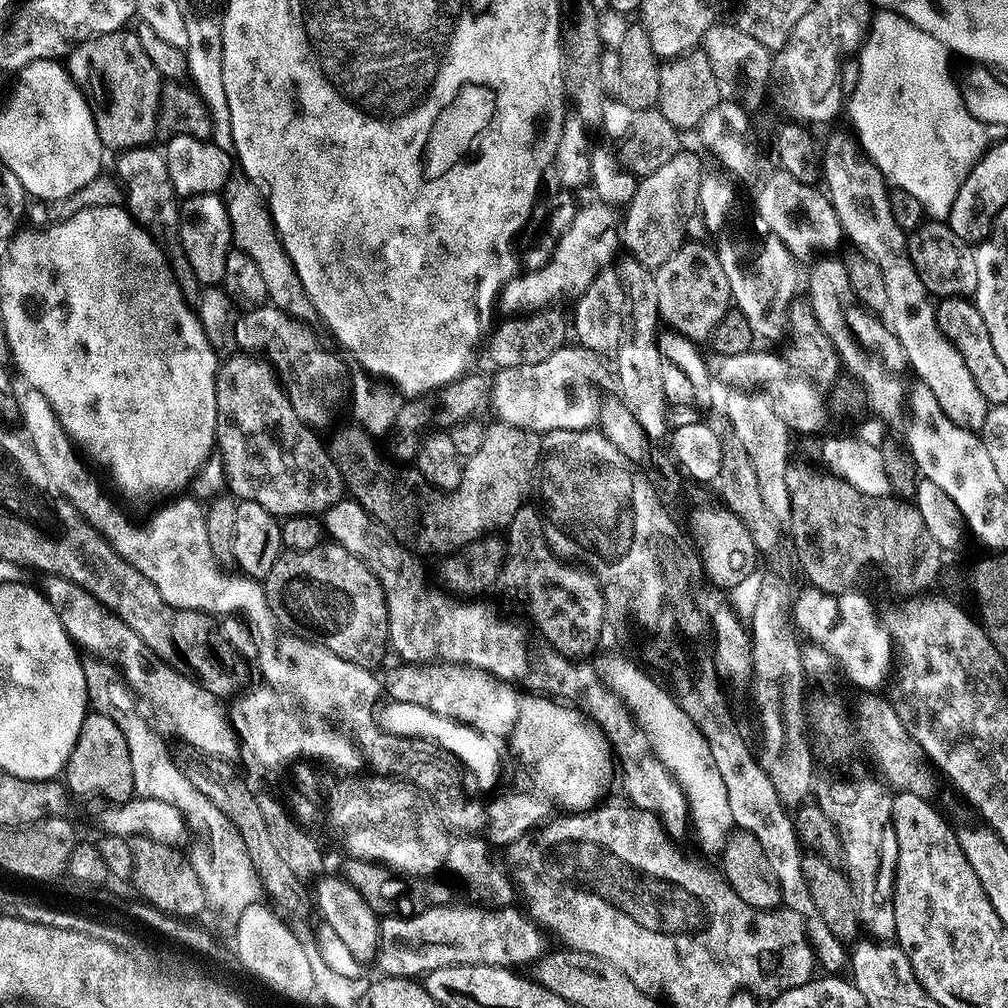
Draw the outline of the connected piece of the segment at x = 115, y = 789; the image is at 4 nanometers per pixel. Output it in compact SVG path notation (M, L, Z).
M92 710L84 717L62 780L72 794L78 792L82 796L100 796L96 798L110 804L124 804L133 799L136 787L134 770L130 770L130 750L126 750L126 738L122 738L122 730L118 730L107 712Z

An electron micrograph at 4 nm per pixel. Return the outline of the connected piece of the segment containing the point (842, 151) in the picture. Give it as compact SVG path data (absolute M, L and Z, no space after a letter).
M845 132L834 133L822 146L822 178L828 182L826 192L844 236L856 247L853 249L866 257L882 274L882 282L886 284L887 311L892 312L892 328L896 331L896 340L909 366L916 371L915 379L929 387L930 394L934 394L942 414L946 414L950 422L962 428L980 430L990 406L986 398L982 398L978 386L974 386L974 378L970 378L970 370L966 370L962 354L954 350L936 325L933 301L915 272L915 266L911 264L905 241L888 240L887 230L880 225L880 219L886 216L885 205L890 200L889 185L872 161L855 146L849 133Z

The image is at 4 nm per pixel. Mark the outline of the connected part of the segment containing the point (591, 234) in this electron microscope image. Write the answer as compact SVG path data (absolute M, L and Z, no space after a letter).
M595 203L585 208L584 205L577 207L574 222L566 234L562 234L550 262L546 262L542 270L517 274L509 284L504 285L498 301L499 311L506 312L504 314L529 314L563 305L563 300L576 302L600 272L613 267L616 247L619 249L622 244L618 235L622 216L613 205Z

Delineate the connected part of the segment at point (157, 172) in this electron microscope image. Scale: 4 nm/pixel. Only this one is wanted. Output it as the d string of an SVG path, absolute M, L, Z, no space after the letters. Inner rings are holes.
M152 146L130 148L119 153L114 175L123 186L124 204L136 223L165 248L179 247L181 205L170 180L165 153L155 152Z

